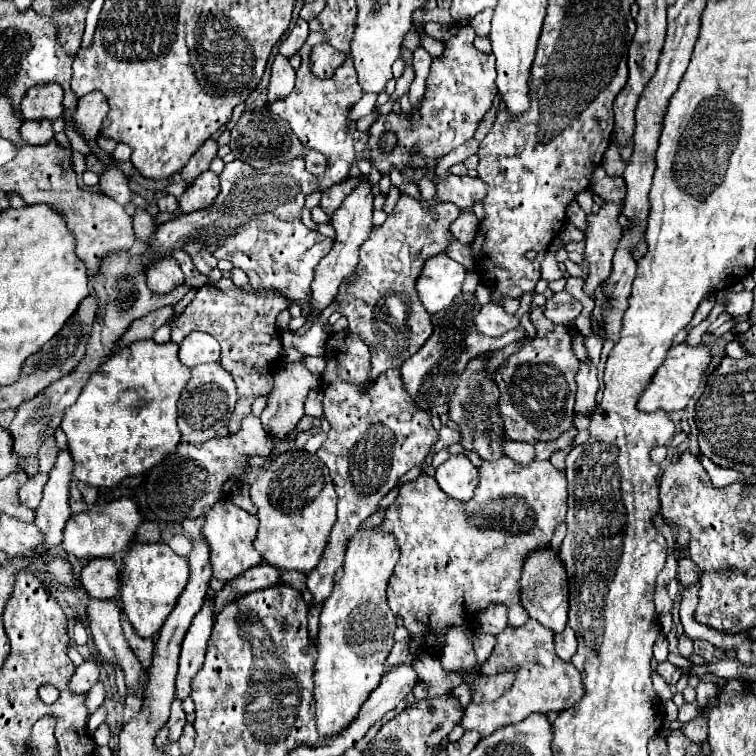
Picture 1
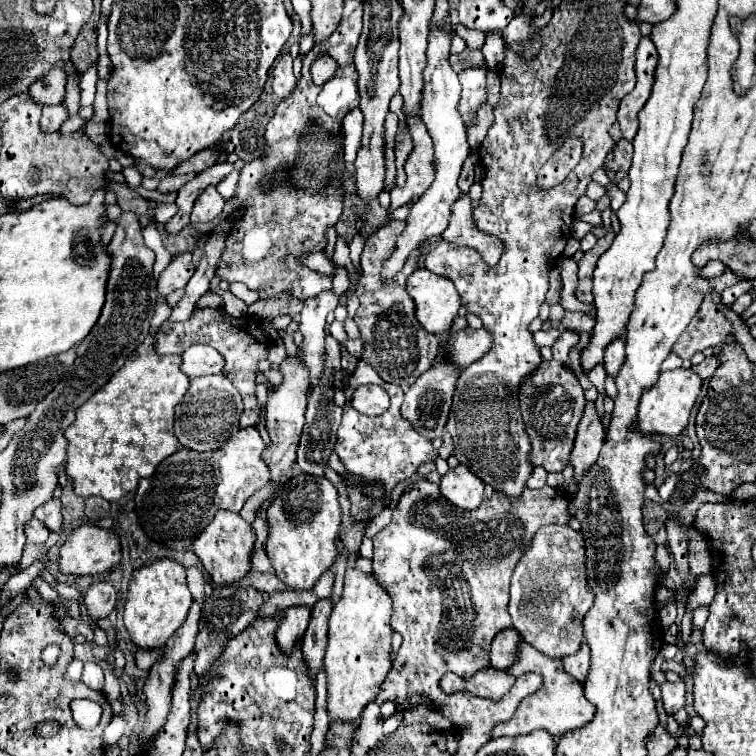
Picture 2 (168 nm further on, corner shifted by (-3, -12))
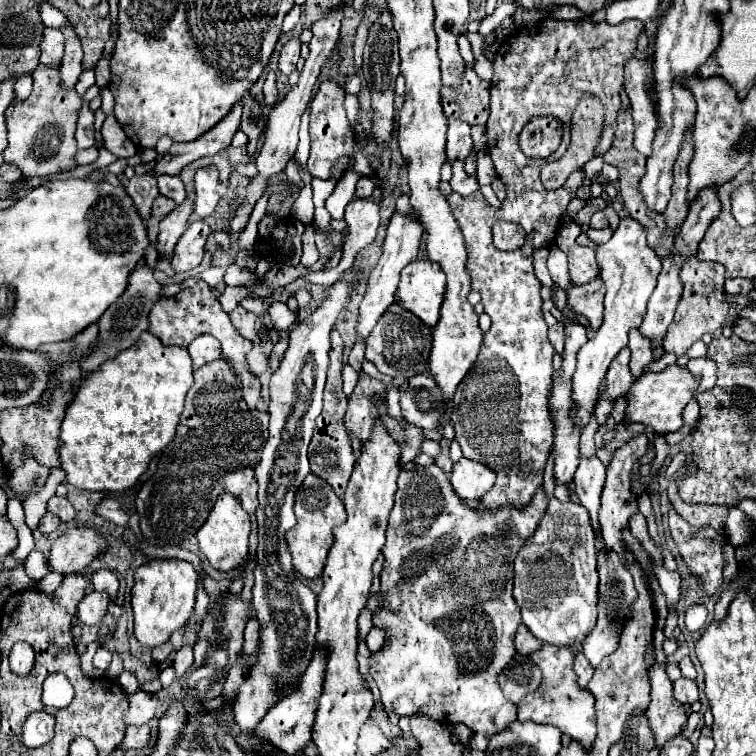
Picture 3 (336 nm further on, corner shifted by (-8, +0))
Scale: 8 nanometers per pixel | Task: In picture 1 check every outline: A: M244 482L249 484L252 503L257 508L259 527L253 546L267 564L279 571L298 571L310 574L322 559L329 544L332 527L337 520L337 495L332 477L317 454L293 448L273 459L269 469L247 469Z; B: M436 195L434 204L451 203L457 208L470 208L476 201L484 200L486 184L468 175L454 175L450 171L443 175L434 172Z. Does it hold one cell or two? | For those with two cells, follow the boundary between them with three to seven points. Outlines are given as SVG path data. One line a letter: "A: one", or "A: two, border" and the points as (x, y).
A: one
B: one

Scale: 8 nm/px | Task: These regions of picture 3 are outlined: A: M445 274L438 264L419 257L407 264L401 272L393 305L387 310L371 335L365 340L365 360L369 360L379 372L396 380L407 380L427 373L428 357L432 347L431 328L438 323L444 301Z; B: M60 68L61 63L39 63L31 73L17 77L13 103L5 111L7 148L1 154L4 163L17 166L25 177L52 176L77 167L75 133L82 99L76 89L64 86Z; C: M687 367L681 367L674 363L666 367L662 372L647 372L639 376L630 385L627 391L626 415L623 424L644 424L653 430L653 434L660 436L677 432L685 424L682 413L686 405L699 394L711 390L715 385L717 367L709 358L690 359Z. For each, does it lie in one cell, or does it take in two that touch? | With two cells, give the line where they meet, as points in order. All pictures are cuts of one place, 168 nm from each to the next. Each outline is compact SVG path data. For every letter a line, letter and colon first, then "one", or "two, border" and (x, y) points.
A: two, border (395, 303), (411, 312), (430, 328)
B: two, border (31, 72), (32, 86), (29, 94), (23, 99), (13, 101)
C: two, border (687, 366), (699, 378), (697, 386), (692, 393), (694, 397)

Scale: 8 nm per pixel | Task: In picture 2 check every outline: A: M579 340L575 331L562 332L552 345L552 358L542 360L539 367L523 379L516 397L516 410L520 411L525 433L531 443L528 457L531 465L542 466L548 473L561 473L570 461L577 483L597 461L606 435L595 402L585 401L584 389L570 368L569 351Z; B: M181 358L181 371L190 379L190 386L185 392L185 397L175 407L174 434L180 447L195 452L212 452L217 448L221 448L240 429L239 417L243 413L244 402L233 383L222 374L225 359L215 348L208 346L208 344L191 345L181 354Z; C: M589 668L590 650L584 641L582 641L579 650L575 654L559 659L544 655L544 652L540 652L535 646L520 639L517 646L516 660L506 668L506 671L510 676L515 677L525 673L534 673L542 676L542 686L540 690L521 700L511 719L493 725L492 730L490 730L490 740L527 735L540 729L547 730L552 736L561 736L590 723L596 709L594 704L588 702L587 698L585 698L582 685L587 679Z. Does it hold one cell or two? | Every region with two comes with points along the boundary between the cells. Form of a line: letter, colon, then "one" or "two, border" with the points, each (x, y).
A: two, border (586, 401), (582, 415), (576, 425), (574, 441), (568, 457), (570, 460)
B: two, border (221, 373), (198, 375), (190, 379)
C: two, border (562, 659), (563, 668), (581, 683)

